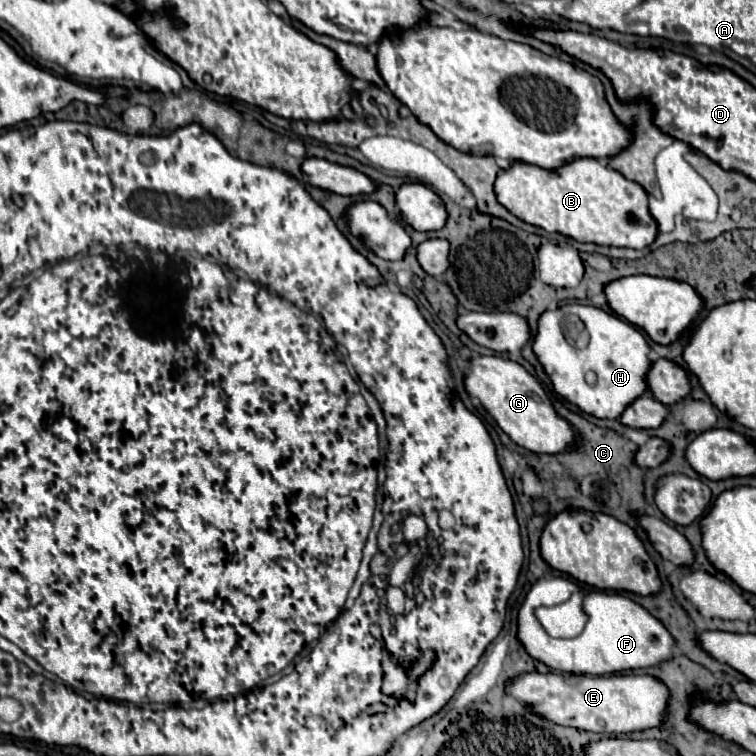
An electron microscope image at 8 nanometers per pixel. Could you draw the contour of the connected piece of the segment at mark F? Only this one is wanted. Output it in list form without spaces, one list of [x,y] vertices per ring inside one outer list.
[[[563,577],[539,579],[533,589],[527,593],[521,609],[519,609],[519,641],[527,649],[527,653],[547,667],[555,671],[567,671],[575,675],[609,675],[617,671],[633,671],[653,667],[663,663],[665,659],[673,659],[675,639],[663,627],[659,619],[655,619],[649,611],[645,611],[639,603],[629,597],[605,591],[591,591],[585,595],[583,613],[587,615],[587,625],[581,635],[573,639],[555,639],[551,637],[539,619],[535,617],[535,609],[543,605],[557,605],[567,601],[579,587]]]

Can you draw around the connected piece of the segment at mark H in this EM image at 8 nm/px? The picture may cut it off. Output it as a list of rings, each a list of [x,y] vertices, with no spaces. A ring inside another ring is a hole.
[[[565,305],[555,311],[545,311],[539,319],[533,351],[543,363],[545,373],[551,377],[555,391],[585,413],[591,413],[599,419],[619,419],[635,399],[649,391],[649,385],[645,383],[645,375],[653,365],[649,359],[649,343],[635,325],[603,309],[587,305]],[[573,321],[583,325],[585,333],[589,335],[583,347],[569,335]],[[587,371],[597,373],[595,387],[585,383]]]

